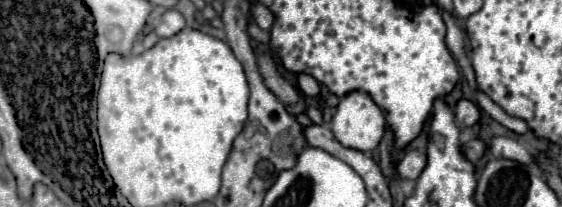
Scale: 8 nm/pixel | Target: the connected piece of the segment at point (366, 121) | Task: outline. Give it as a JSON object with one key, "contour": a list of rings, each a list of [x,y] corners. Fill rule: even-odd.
{"contour":[[[362,91],[348,93],[332,119],[336,139],[356,151],[374,151],[384,135],[386,123],[382,109]]]}

